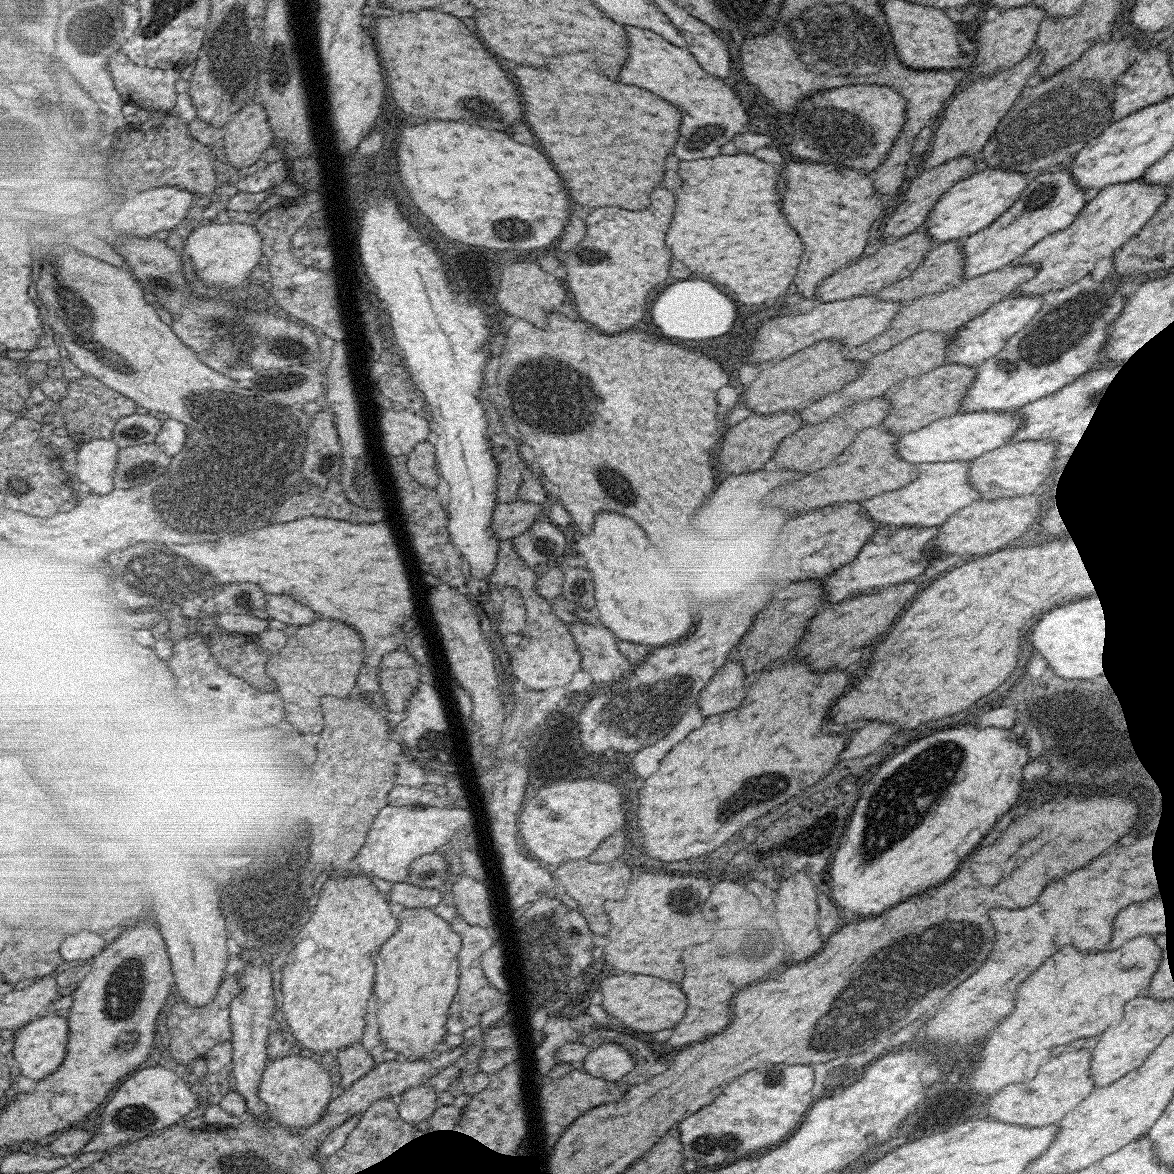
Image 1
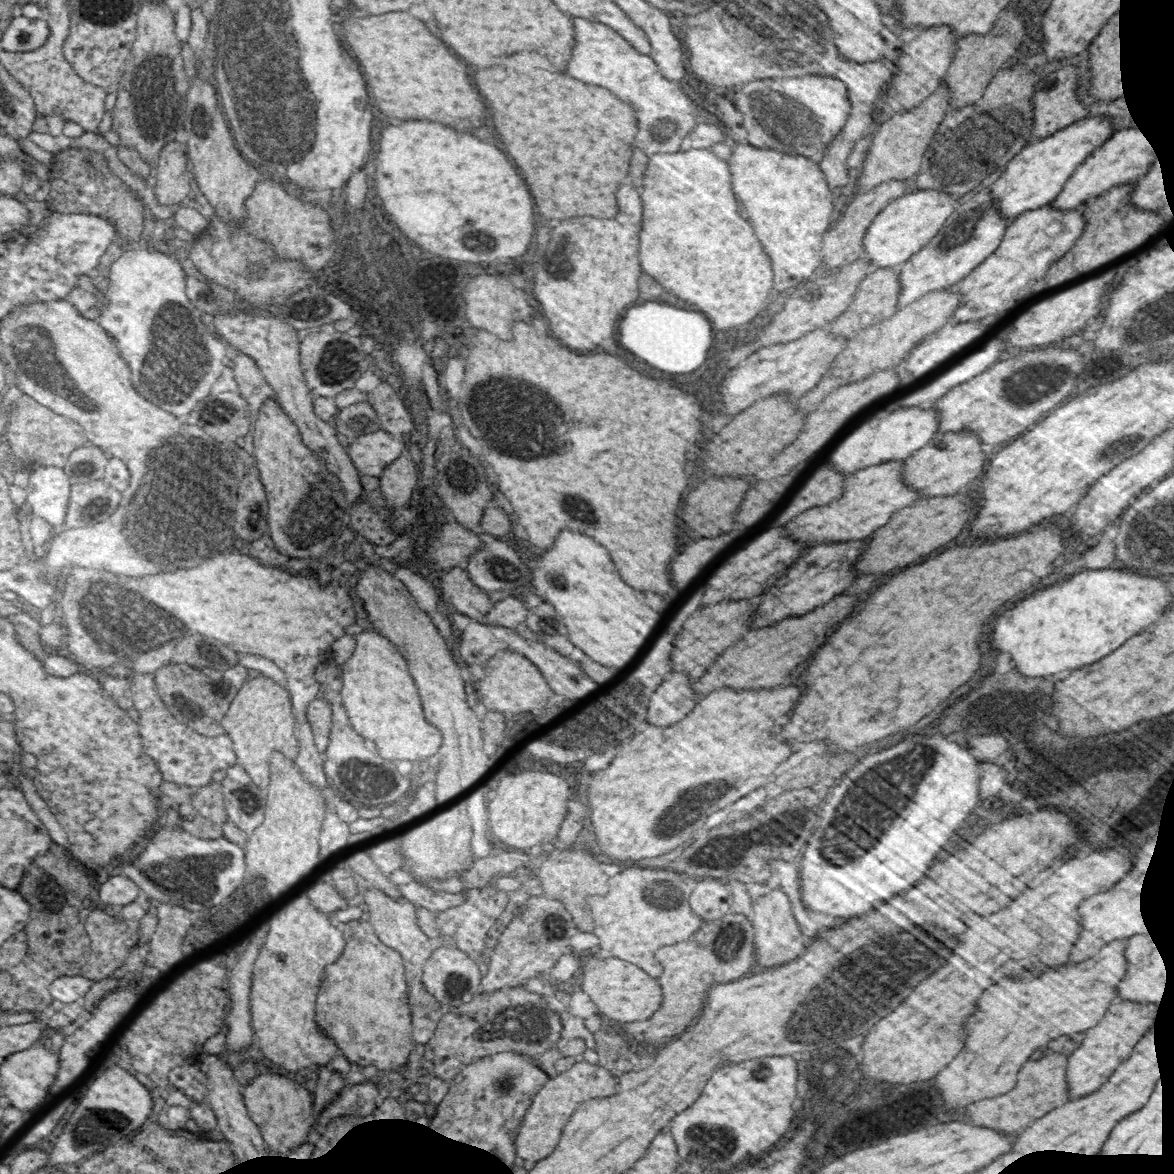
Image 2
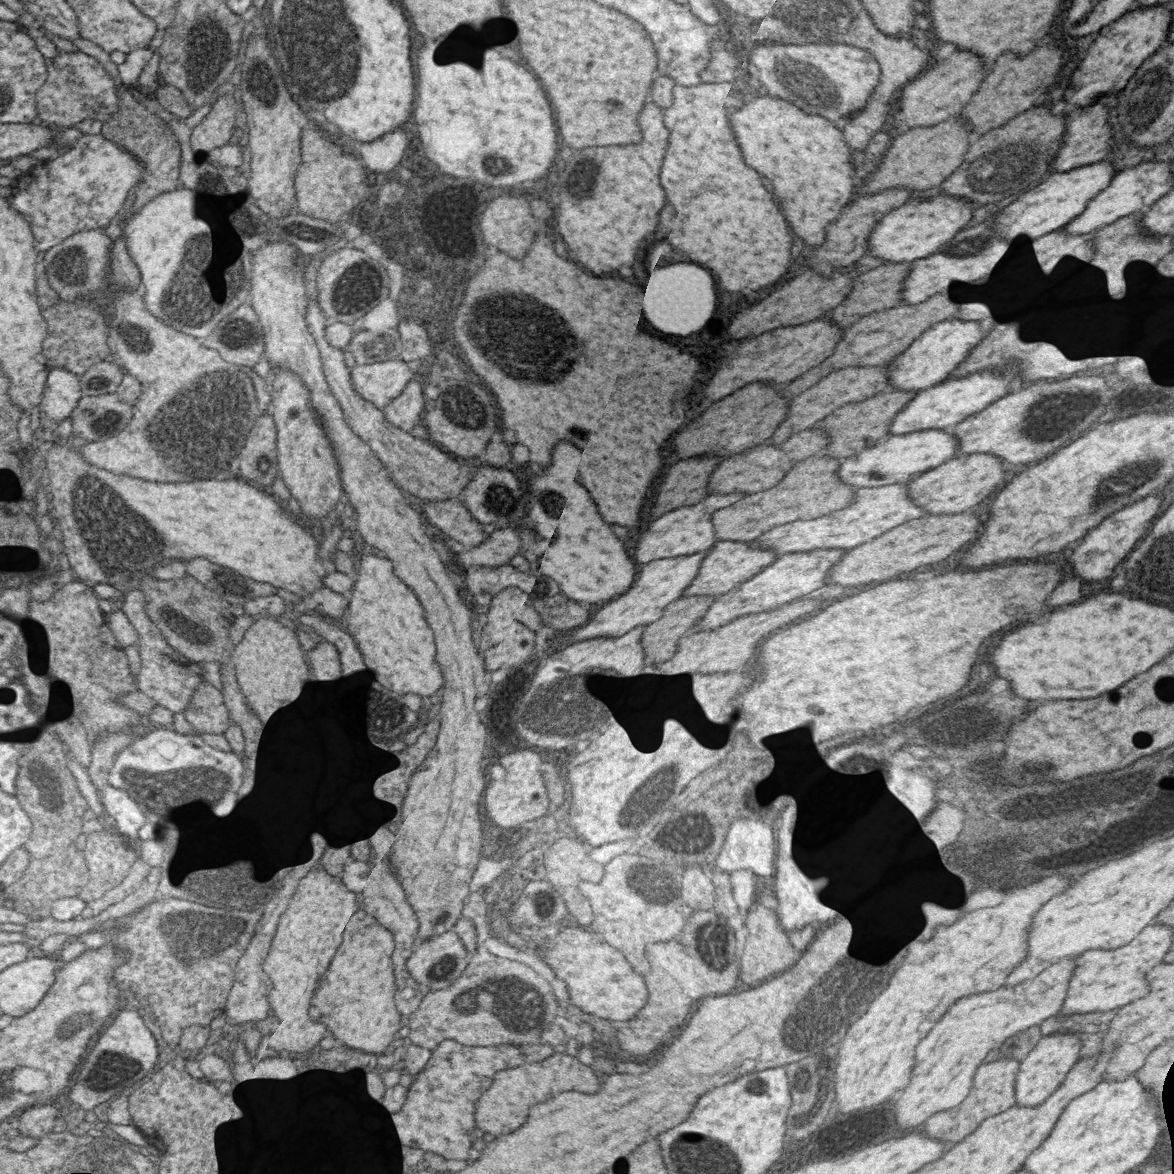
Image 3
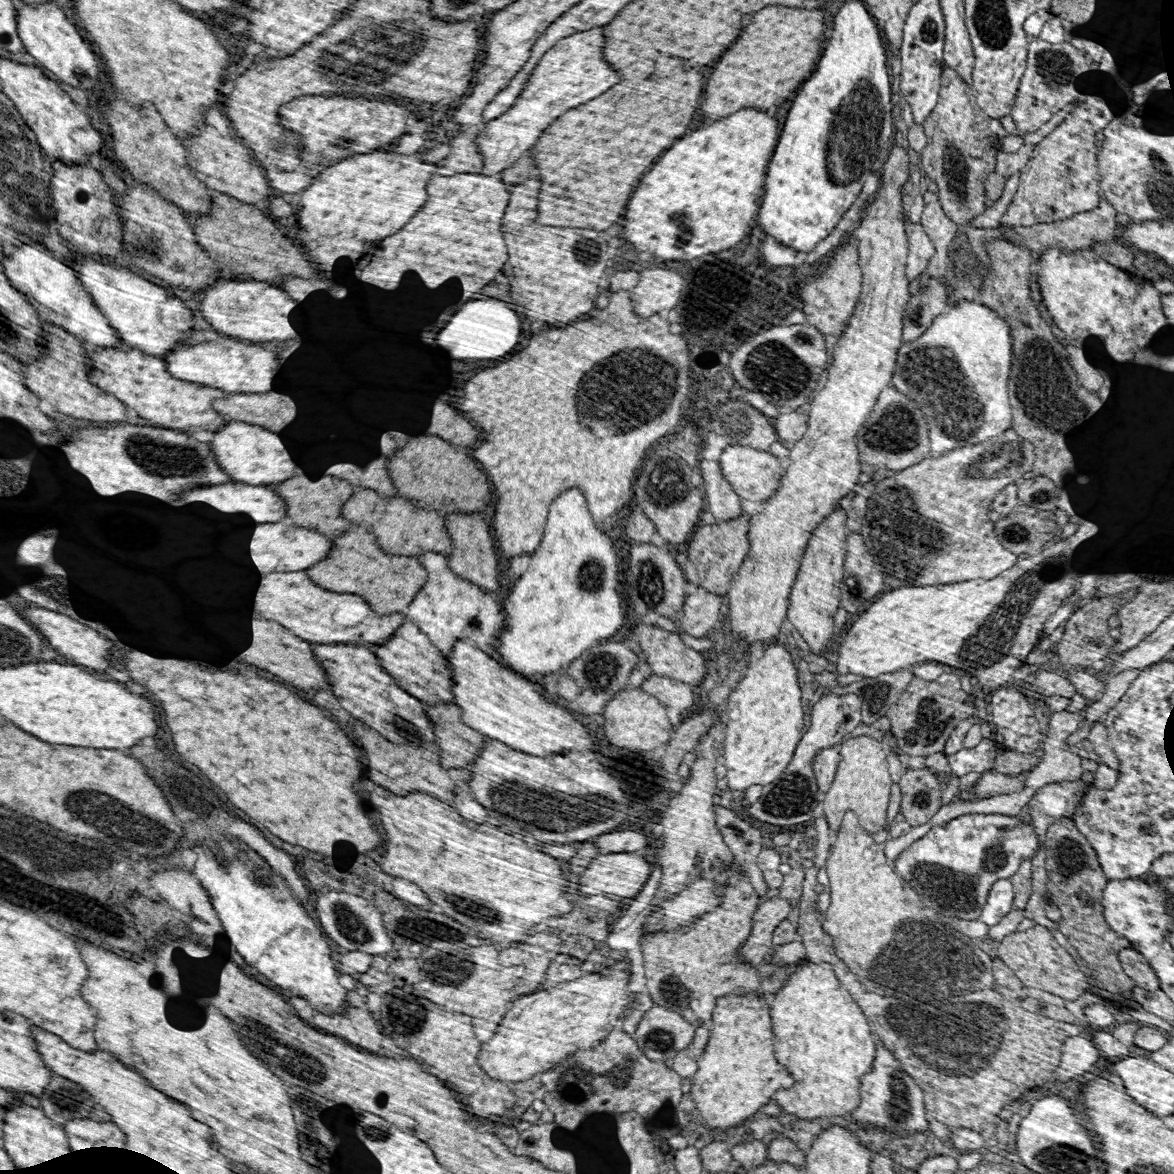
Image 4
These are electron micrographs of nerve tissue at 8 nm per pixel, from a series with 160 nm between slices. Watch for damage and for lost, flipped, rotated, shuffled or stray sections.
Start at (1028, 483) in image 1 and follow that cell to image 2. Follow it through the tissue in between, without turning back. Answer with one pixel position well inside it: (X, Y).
(952, 459)

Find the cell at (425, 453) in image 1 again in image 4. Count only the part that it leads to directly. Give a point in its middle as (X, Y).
(719, 497)

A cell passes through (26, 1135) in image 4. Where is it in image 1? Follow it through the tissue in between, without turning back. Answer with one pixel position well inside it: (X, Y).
(1146, 1022)

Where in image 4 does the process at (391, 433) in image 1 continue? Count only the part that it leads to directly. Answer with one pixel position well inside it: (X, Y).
(751, 474)

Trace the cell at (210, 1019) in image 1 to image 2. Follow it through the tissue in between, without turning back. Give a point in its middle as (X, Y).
(176, 1002)

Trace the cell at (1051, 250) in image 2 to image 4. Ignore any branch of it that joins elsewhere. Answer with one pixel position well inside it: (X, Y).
(141, 383)

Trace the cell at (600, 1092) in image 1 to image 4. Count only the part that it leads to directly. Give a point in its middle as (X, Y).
(543, 1140)

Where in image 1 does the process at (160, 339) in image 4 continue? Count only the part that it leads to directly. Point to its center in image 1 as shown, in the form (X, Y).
(1127, 149)

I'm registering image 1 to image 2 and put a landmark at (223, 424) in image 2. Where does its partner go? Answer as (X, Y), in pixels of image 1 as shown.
(289, 388)

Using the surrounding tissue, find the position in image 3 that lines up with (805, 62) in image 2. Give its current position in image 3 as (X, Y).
(845, 44)

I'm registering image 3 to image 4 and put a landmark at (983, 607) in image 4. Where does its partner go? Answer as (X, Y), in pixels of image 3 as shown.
(119, 498)

